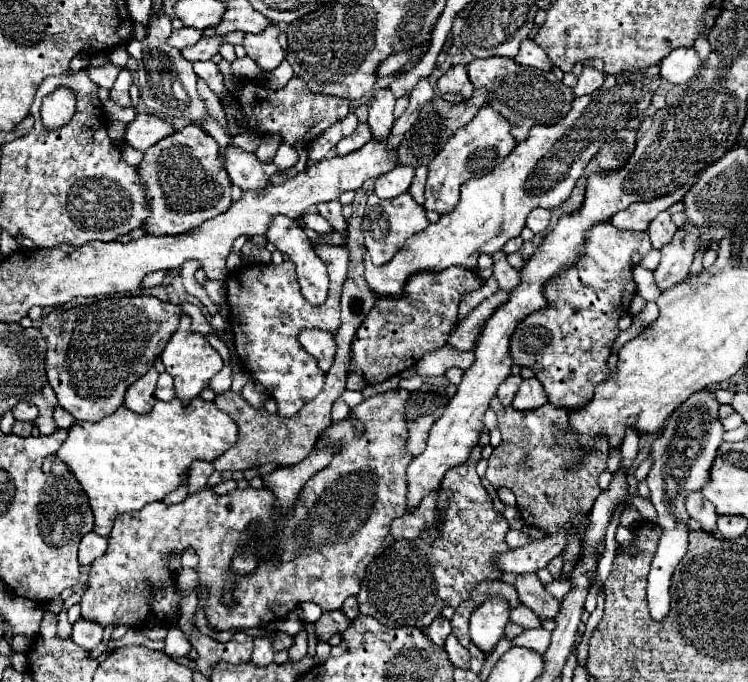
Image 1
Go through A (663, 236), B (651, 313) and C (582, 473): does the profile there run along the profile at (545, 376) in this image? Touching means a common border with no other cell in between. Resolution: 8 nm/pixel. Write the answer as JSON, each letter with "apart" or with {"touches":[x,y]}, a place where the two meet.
{"A":{"touches":[649,239]},"B":{"touches":[614,340]},"C":{"touches":[558,406]}}

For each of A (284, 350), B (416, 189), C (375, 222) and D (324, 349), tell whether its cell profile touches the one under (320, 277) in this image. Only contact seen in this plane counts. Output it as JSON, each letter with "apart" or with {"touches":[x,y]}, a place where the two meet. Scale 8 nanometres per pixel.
{"A":{"touches":[299,283]},"B":"apart","C":"apart","D":"apart"}

